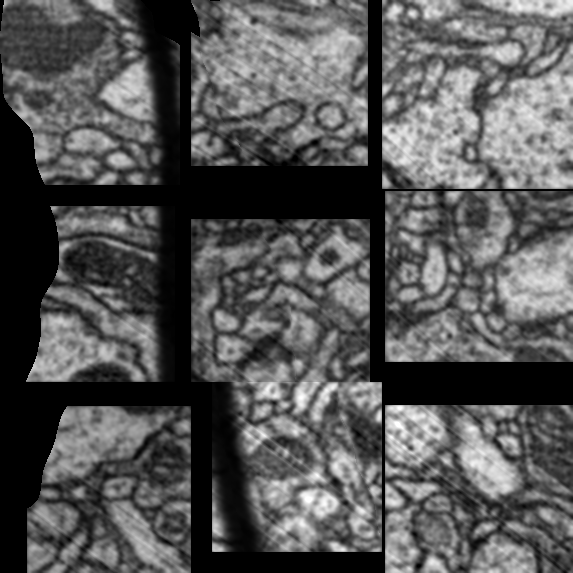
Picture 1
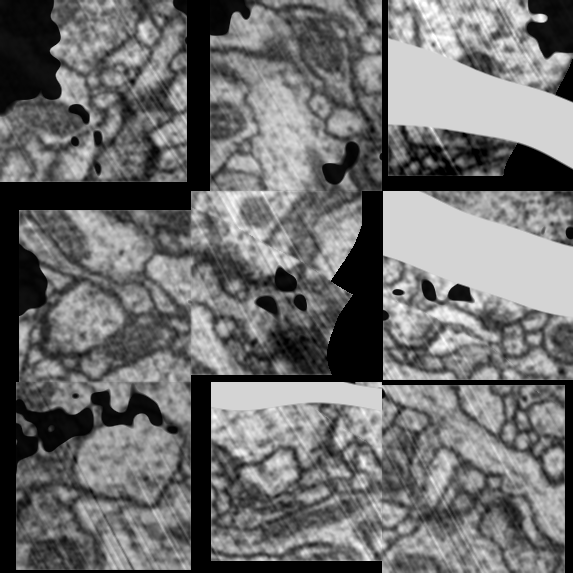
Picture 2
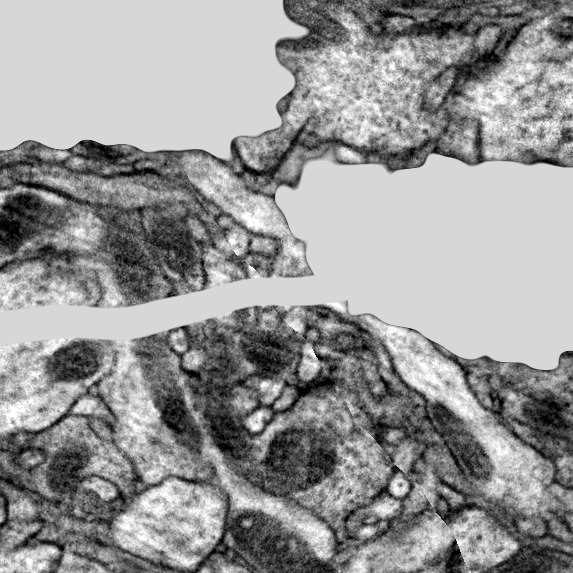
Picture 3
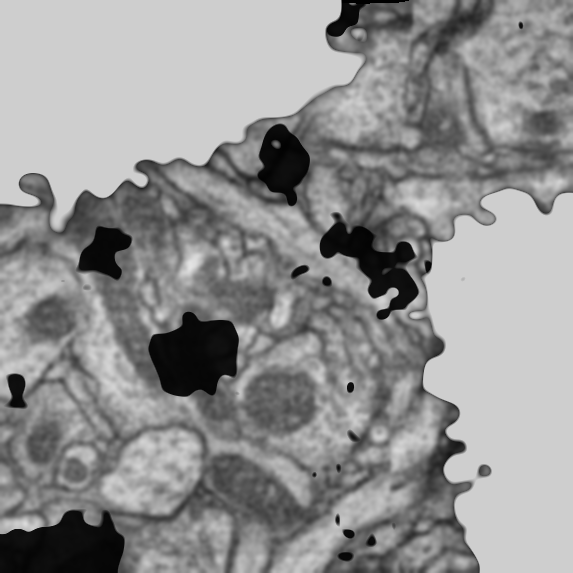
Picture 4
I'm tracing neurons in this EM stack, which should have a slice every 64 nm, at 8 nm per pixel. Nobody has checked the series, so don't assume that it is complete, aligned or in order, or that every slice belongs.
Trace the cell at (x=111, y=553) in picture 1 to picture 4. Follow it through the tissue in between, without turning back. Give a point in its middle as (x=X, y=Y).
(x=2, y=475)

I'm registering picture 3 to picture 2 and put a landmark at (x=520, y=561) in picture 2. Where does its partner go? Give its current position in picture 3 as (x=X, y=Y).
(x=375, y=403)

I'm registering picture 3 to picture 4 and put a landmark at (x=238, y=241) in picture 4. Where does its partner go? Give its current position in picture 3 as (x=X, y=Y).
(x=244, y=240)

